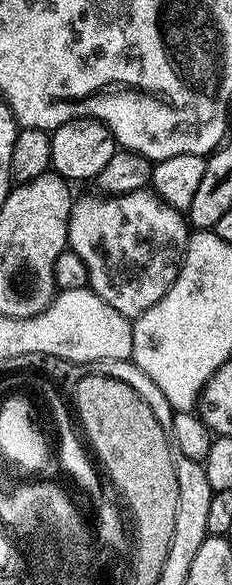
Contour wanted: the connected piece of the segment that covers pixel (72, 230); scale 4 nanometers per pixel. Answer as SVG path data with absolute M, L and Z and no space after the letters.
M150 190L134 191L133 193L125 193L124 195L114 195L112 197L95 197L99 199L81 199L74 202L71 208L71 220L67 226L67 241L70 250L77 253L77 257L81 257L81 261L85 261L85 265L89 269L89 287L96 295L99 295L109 305L113 305L113 309L117 309L117 313L128 317L138 317L144 315L153 305L157 305L157 301L161 301L165 297L167 290L173 285L173 281L179 272L179 265L183 261L183 253L187 250L187 241L189 238L189 223L186 218L175 208L168 206L159 197Z

